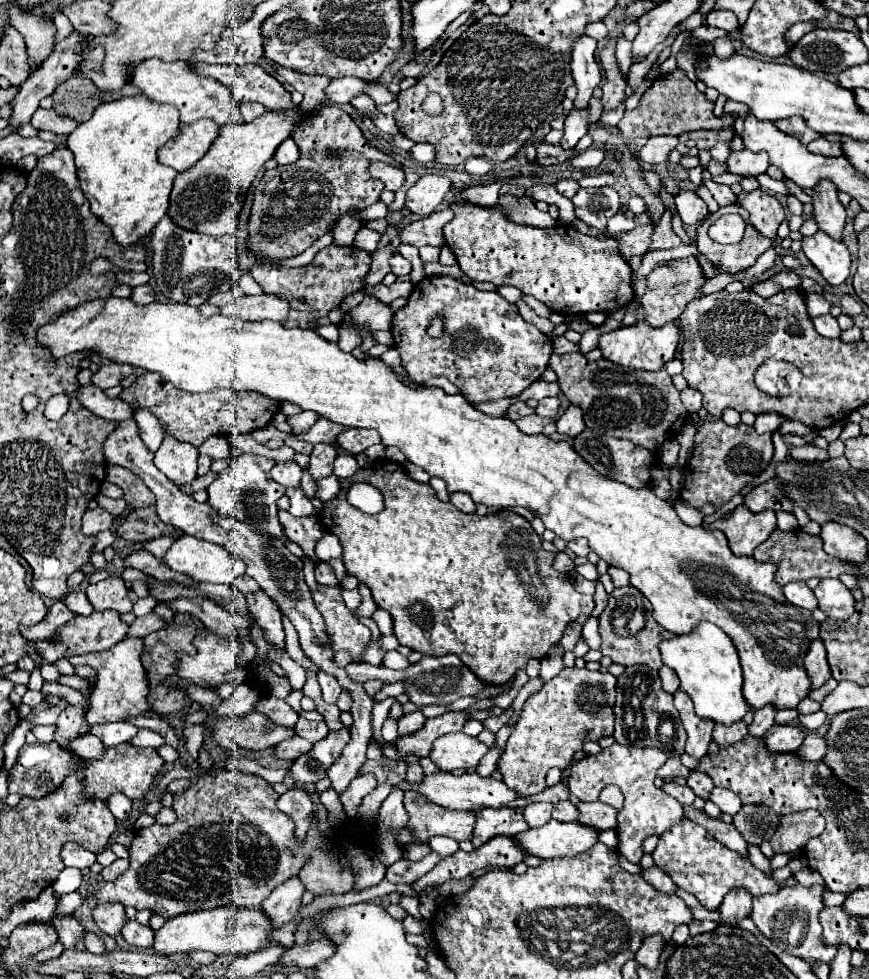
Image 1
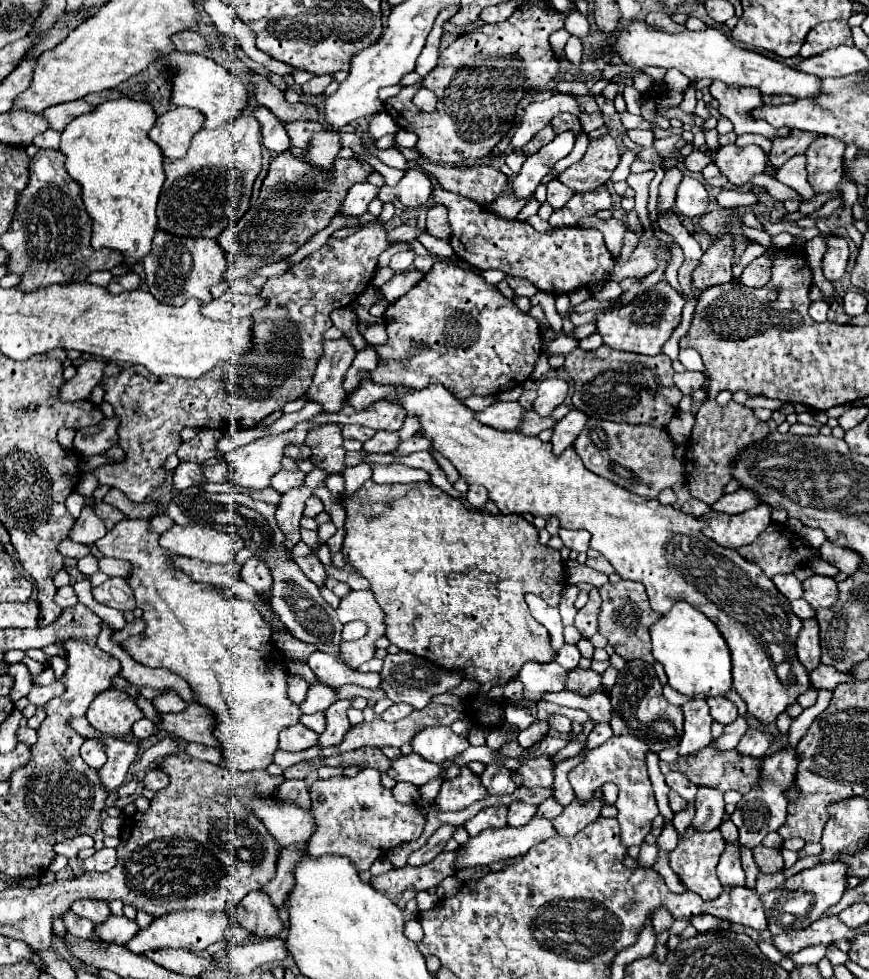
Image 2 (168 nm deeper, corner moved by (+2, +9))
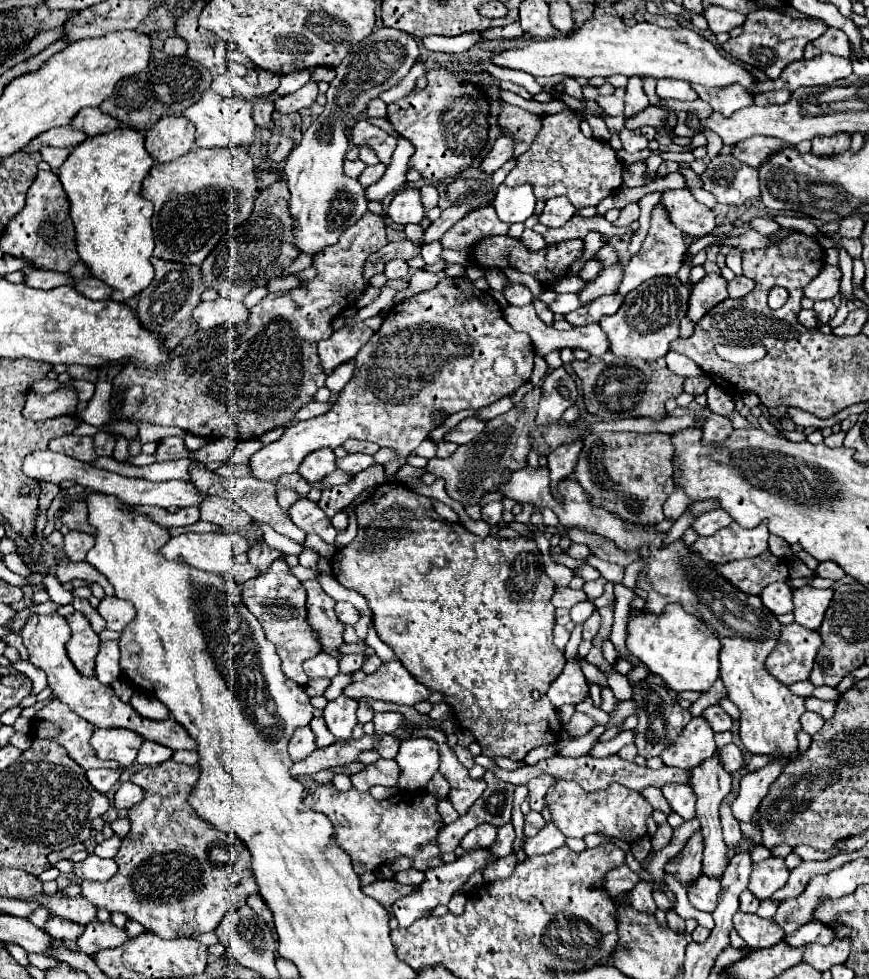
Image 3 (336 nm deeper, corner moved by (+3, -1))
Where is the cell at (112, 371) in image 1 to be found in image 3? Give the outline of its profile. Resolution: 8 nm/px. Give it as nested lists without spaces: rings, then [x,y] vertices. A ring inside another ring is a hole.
[[[59,389],[47,395],[39,395],[29,391],[27,399],[25,399],[25,407],[23,407],[23,417],[31,419],[31,421],[45,421],[51,417],[59,417],[59,415],[67,415],[67,413],[75,413],[75,405],[77,405],[77,393],[67,389]]]

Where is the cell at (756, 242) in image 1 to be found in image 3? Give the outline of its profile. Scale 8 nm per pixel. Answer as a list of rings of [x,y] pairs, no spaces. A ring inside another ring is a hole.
[[[707,275],[701,279],[697,285],[691,289],[691,299],[689,299],[689,311],[687,317],[697,323],[711,307],[719,305],[723,299],[727,299],[727,289],[725,289],[725,279],[721,275]]]

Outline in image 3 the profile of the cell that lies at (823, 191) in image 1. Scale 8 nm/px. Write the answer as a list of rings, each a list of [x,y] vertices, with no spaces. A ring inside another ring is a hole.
[[[831,135],[831,137],[815,137],[813,153],[815,155],[837,155],[851,145],[851,135]]]

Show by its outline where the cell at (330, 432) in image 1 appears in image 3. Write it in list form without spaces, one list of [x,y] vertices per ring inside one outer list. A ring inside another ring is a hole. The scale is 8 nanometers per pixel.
[[[319,449],[319,451],[313,451],[311,455],[307,455],[307,459],[303,459],[297,473],[303,475],[303,479],[307,479],[309,483],[317,483],[325,475],[333,473],[335,469],[337,469],[335,453],[331,449]]]

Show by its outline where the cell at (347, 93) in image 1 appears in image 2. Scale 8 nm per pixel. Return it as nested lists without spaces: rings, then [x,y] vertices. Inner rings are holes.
[[[328,75],[328,77],[312,77],[312,79],[310,79],[308,83],[304,83],[300,89],[302,89],[302,93],[308,93],[308,95],[324,95],[326,87],[328,87],[332,81],[334,81],[332,75]]]

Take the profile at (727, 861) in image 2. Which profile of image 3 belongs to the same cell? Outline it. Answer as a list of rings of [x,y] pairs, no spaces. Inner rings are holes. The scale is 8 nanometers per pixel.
[[[725,801],[721,803],[719,817],[721,817],[721,825],[723,825],[723,839],[725,839],[727,847],[729,847],[729,859],[731,859],[735,855],[733,847],[743,835],[741,835],[741,829],[739,829],[739,821],[731,813],[731,805],[729,803],[725,803]]]

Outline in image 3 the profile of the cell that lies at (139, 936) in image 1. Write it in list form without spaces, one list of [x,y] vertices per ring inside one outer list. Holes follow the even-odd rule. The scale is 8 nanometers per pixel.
[[[95,919],[85,927],[83,935],[77,939],[77,945],[79,945],[79,951],[93,955],[93,953],[109,949],[109,947],[119,947],[127,939],[129,939],[127,933],[119,927],[115,927],[111,921],[101,923]]]

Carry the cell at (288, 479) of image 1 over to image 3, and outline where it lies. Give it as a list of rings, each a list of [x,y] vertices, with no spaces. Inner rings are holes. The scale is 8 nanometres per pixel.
[[[299,499],[291,509],[289,509],[291,521],[303,529],[305,533],[315,533],[319,535],[325,543],[333,543],[335,541],[335,527],[331,525],[331,517],[327,517],[327,513],[323,509],[319,509],[317,503],[309,501],[309,499]]]

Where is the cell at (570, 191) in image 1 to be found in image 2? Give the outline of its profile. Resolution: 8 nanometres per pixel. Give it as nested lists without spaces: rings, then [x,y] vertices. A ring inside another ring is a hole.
[[[552,179],[546,187],[548,187],[548,203],[550,203],[554,209],[564,207],[564,205],[566,205],[566,201],[574,195],[574,193],[572,193],[572,189],[564,187],[564,183],[560,183],[558,179]]]

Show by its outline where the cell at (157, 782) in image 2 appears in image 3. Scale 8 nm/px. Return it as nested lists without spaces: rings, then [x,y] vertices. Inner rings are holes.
[[[125,781],[125,783],[121,783],[121,787],[117,789],[115,799],[113,799],[113,805],[115,805],[117,809],[129,809],[131,805],[139,803],[141,799],[143,799],[143,789],[137,787],[137,785],[133,785],[131,781]]]

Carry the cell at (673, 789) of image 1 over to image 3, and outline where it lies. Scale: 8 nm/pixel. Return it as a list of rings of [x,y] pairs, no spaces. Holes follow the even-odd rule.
[[[669,783],[661,791],[663,791],[663,797],[667,799],[667,803],[671,805],[671,809],[675,813],[679,813],[685,821],[695,817],[695,795],[689,785]]]

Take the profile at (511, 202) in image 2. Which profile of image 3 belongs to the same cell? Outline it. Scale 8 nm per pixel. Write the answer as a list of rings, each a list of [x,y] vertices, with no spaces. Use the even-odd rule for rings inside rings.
[[[485,205],[481,209],[467,213],[463,221],[455,223],[455,227],[451,227],[443,235],[441,243],[443,243],[443,249],[471,251],[471,247],[475,247],[479,239],[487,239],[491,235],[507,235],[507,229],[509,225],[499,221],[493,205]]]

